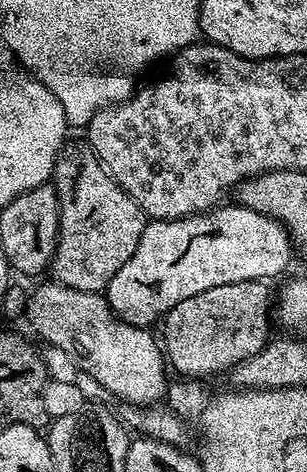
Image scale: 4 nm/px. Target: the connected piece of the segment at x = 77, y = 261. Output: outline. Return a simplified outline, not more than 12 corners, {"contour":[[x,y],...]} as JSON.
{"contour":[[90,145],[55,160],[49,273],[103,293],[148,218]]}

